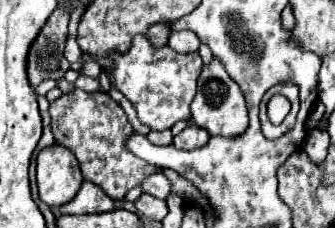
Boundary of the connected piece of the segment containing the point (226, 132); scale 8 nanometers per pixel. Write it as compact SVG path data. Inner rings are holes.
M211 61L209 67L203 67L203 73L199 77L199 87L197 95L191 103L191 119L195 125L207 129L211 135L223 135L223 137L235 137L247 129L247 107L245 107L245 97L239 89L239 85L227 75L223 65L219 61Z

